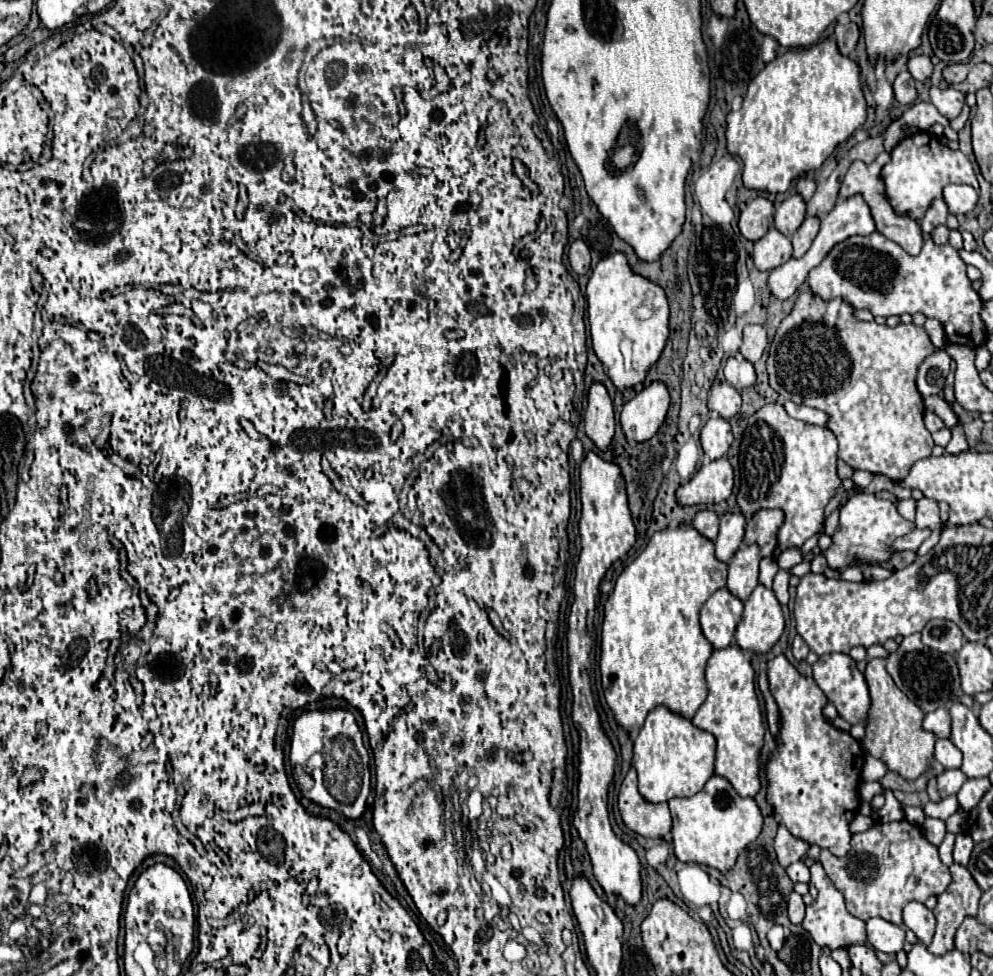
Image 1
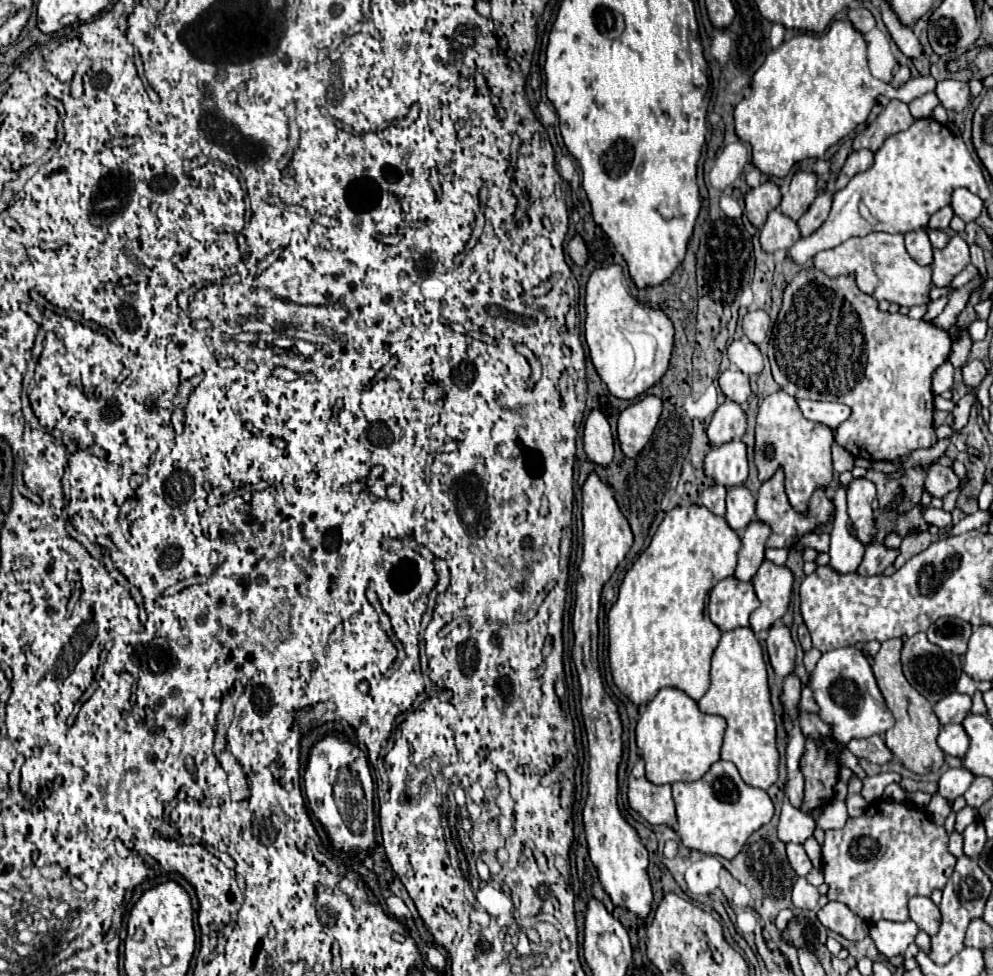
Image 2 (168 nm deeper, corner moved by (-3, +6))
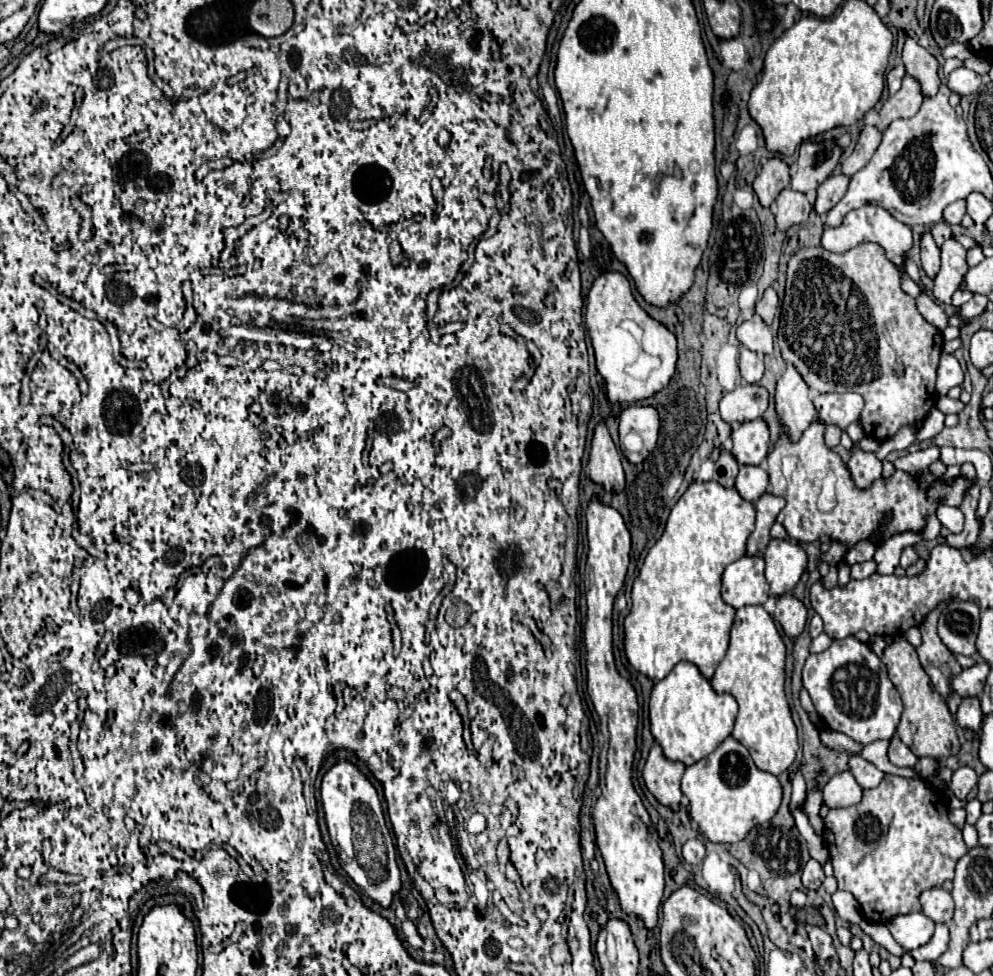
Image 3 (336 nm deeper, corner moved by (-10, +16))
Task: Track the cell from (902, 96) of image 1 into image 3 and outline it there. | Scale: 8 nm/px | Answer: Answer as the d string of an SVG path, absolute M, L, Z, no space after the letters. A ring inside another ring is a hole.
M897 64L889 74L887 74L887 86L889 86L889 94L895 94L901 88L901 80L905 76L905 68L903 64Z

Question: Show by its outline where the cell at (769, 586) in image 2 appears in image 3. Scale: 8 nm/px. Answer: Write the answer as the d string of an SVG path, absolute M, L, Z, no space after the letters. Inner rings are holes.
M773 538L763 558L767 562L765 576L771 586L769 590L771 596L781 596L781 594L791 592L807 568L805 550L789 538L785 540Z

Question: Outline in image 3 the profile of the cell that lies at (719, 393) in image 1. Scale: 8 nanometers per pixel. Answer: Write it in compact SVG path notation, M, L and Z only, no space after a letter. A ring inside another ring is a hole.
M741 348L739 368L741 368L741 376L745 382L757 384L763 376L763 358L759 358L759 354L755 354L747 348Z

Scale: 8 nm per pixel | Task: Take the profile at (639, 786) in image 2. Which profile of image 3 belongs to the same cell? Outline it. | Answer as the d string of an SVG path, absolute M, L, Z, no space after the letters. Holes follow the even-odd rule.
M655 742L649 756L647 764L643 768L643 778L649 788L649 792L665 806L679 806L681 802L681 776L685 772L685 764L667 760L663 756L661 746Z

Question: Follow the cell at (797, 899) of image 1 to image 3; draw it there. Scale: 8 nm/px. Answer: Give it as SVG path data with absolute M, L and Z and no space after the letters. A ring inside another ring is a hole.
M809 860L807 866L803 868L803 886L807 890L817 890L825 880L825 874L823 874L823 868L817 860Z

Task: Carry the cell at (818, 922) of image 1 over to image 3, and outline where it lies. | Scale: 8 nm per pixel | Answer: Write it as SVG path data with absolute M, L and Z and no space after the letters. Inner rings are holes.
M837 772L823 788L823 800L829 808L843 808L861 800L861 786L855 782L851 772Z

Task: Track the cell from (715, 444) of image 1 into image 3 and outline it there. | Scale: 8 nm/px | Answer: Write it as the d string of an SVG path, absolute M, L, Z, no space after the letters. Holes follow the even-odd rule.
M739 384L721 400L721 418L725 422L749 422L765 414L769 404L767 388L759 384Z

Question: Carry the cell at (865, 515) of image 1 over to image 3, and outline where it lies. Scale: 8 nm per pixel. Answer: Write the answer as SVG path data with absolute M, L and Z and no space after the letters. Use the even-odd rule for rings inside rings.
M855 448L851 452L847 466L859 488L869 488L871 482L875 482L881 476L881 460L875 456L875 452L865 452L861 448Z

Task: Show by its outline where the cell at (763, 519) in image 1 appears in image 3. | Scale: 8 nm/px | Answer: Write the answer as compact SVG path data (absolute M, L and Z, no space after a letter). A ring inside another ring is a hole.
M815 420L803 436L793 442L787 436L787 430L783 428L773 452L767 456L767 472L771 482L771 494L783 496L787 500L785 508L779 512L777 520L787 528L787 534L795 542L815 542L825 536L839 542L841 546L855 546L861 540L873 538L877 534L877 542L901 534L901 532L923 532L927 524L927 516L937 510L939 504L947 506L961 506L965 492L975 484L975 480L969 480L965 476L957 476L951 482L933 480L925 490L919 486L919 480L903 470L895 470L891 478L879 478L871 488L857 488L851 480L851 472L847 464L841 460L837 452L825 446L823 442L825 424L821 420ZM833 474L835 476L835 508L831 512L821 512L817 508L817 500L821 494L823 480ZM885 514L891 514L891 520L887 524L881 524Z

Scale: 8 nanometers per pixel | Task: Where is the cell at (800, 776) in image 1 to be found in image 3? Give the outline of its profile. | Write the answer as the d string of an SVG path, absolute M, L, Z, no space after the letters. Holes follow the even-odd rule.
M783 594L777 598L773 618L781 624L787 636L799 636L807 622L807 608L793 594Z

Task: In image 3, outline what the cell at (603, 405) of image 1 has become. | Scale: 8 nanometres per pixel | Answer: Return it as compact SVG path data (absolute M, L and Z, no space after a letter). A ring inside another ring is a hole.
M601 422L595 428L589 454L589 478L611 492L621 492L625 488L625 474L621 468L621 454L615 448L607 426Z

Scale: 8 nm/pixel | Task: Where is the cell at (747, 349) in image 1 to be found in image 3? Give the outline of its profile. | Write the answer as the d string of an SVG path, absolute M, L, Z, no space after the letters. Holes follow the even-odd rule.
M767 288L767 290L763 292L763 296L761 296L761 300L757 302L755 312L763 318L765 324L771 324L773 318L775 318L775 314L777 314L777 310L779 310L779 298L777 298L777 292L775 292L773 288Z

